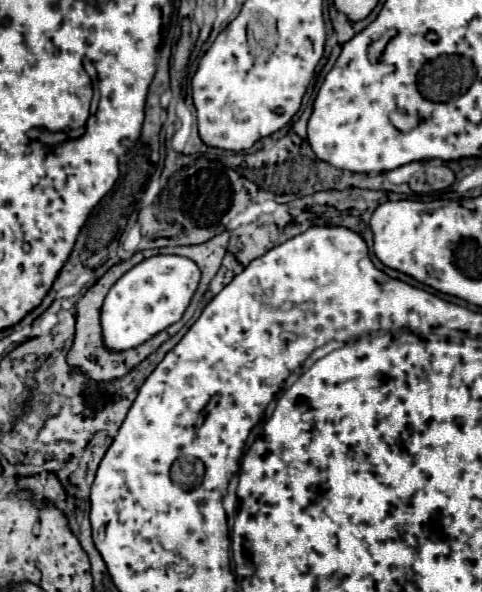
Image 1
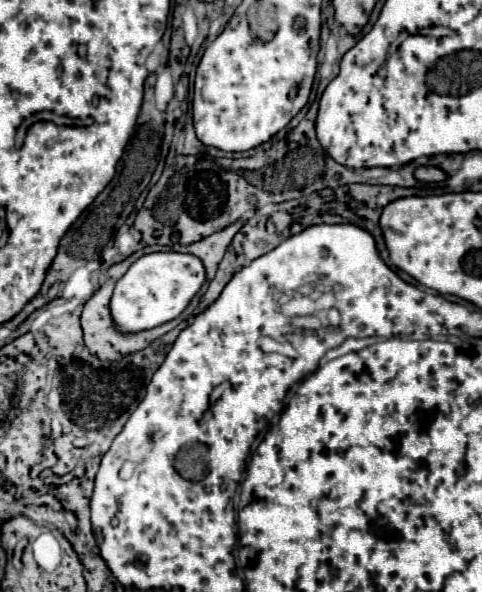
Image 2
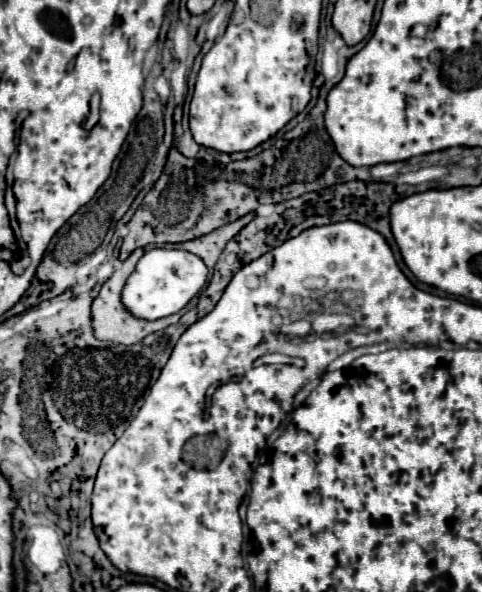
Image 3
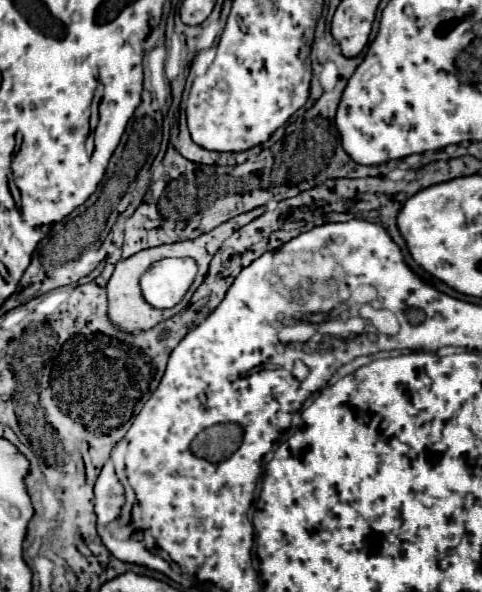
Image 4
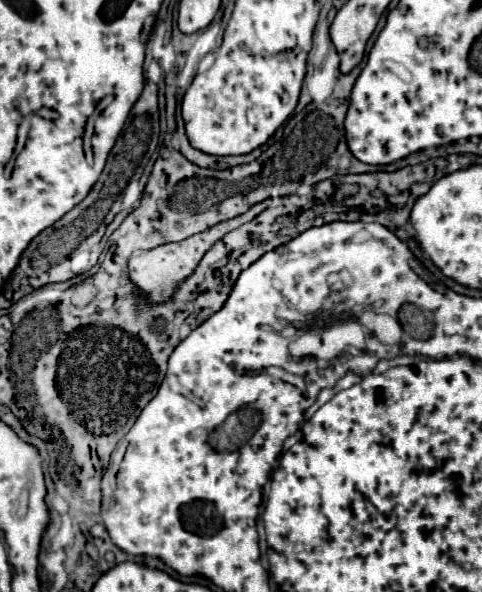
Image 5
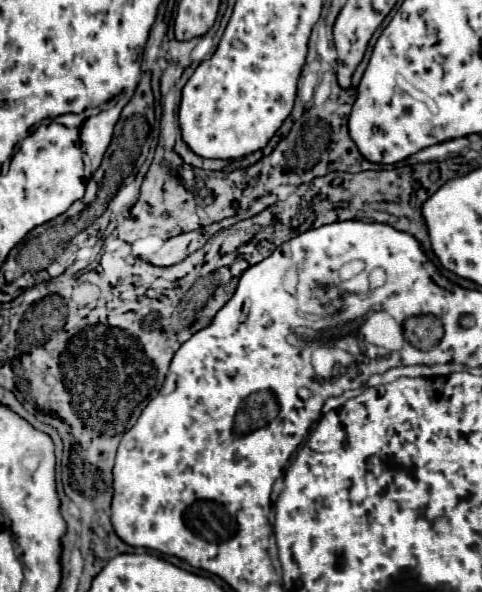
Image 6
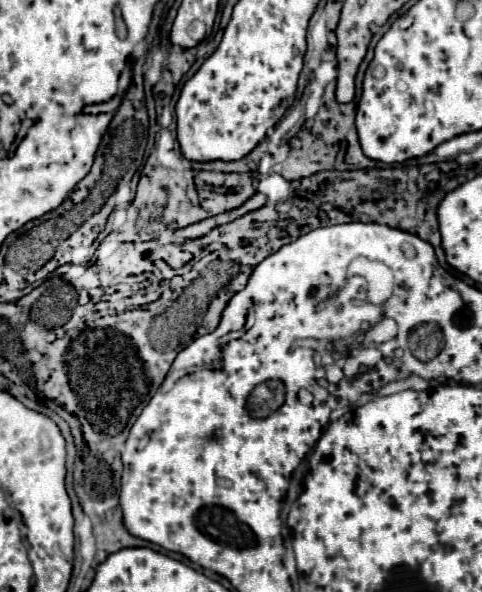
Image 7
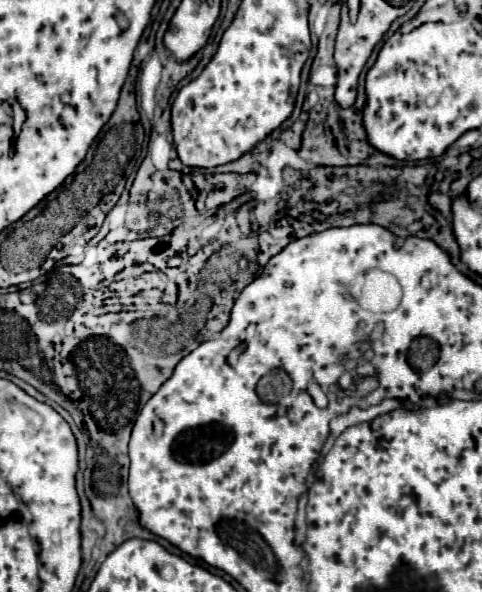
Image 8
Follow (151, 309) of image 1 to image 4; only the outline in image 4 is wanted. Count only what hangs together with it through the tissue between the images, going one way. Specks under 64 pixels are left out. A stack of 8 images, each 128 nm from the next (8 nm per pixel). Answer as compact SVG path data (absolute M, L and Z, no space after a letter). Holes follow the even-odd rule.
M164 258L142 276L144 298L156 308L172 308L180 302L196 276L196 262L190 258Z

